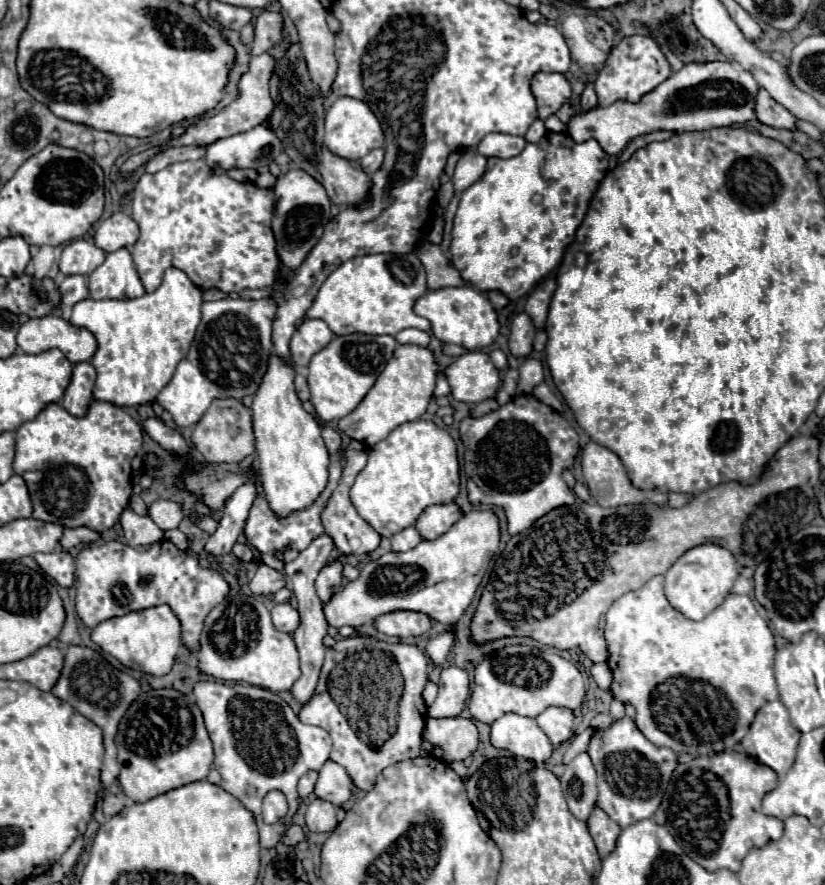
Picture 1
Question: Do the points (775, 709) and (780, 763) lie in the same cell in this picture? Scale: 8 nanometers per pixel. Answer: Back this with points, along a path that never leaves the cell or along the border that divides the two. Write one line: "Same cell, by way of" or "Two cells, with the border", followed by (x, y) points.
Same cell, by way of (782, 716), (786, 750), (779, 759)

